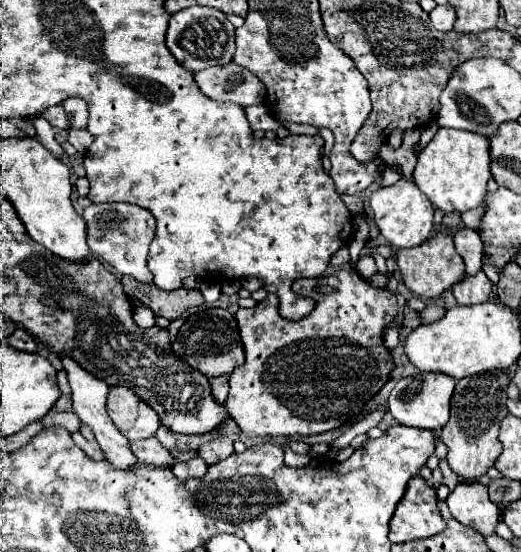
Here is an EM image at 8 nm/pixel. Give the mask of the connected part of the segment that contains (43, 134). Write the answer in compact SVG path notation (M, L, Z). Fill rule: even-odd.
M41 115L33 119L33 125L35 125L35 131L37 131L39 141L61 159L61 157L63 157L63 149L61 149L61 145L59 145L59 143L55 141L55 137L53 137L53 127L51 127Z

